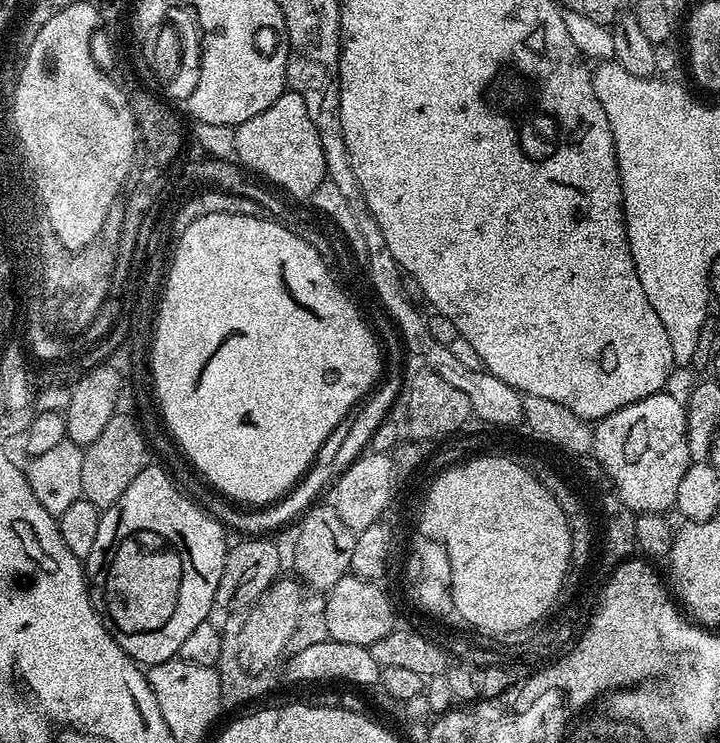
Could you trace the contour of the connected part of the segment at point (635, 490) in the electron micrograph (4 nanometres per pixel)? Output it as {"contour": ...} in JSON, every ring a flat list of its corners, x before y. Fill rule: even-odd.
{"contour":[[671,391,655,392,630,406,622,406,622,410,614,410,614,414,597,420,594,424,593,446,596,463,606,469,609,478,615,484,620,484,620,493,624,500,628,500,631,508,638,508,641,512,669,511,678,498,678,488,683,475,694,463,688,445,688,414,682,400,671,396]]}

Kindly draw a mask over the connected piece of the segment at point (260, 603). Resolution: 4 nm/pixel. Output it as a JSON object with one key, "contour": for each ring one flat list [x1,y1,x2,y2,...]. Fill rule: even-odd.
{"contour":[[278,578,271,586,261,594,259,600,251,608,241,611,239,615,228,625,223,625,222,654,218,671,220,673,220,685,229,697,232,696,260,696,268,692,276,684,276,679,282,676,288,661,294,658,294,654,302,654,306,646,314,646,318,642,328,639,326,630,326,596,323,592,316,591,310,585,299,579,284,580]]}

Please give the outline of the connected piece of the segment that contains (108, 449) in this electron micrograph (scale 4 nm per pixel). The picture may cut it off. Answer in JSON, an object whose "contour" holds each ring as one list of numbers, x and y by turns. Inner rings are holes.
{"contour":[[117,414,106,422,106,430,94,438,92,444,84,448,84,457,82,458,82,490,83,499,98,509,109,508,114,502,126,494,126,488,130,486,138,474,145,467,142,462,143,445,140,445,139,435,130,422,132,416,128,414]]}

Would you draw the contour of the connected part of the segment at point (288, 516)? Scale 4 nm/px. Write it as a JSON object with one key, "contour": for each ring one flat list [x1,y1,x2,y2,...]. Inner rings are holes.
{"contour":[[349,415,346,418,342,418,342,422,338,422,338,426,330,434,330,438,326,438,326,442,322,442,322,446,318,450,315,460,312,462,312,467,309,468,279,500,267,506,257,507,255,510,241,510,231,503,223,502,224,504,220,504,214,509,216,519,231,529,231,531,233,528,234,531,240,532,236,534,247,534,252,538,260,538,265,534,272,534,275,528,280,528,283,524,290,523,292,519,295,521,301,513,313,507,314,501,317,499,315,496,318,495,324,487,326,487,325,489,329,487,332,477,328,471,328,466,332,464,333,459,337,457,338,451,345,451,346,445,349,443,347,434,350,432,351,420,352,417]]}

